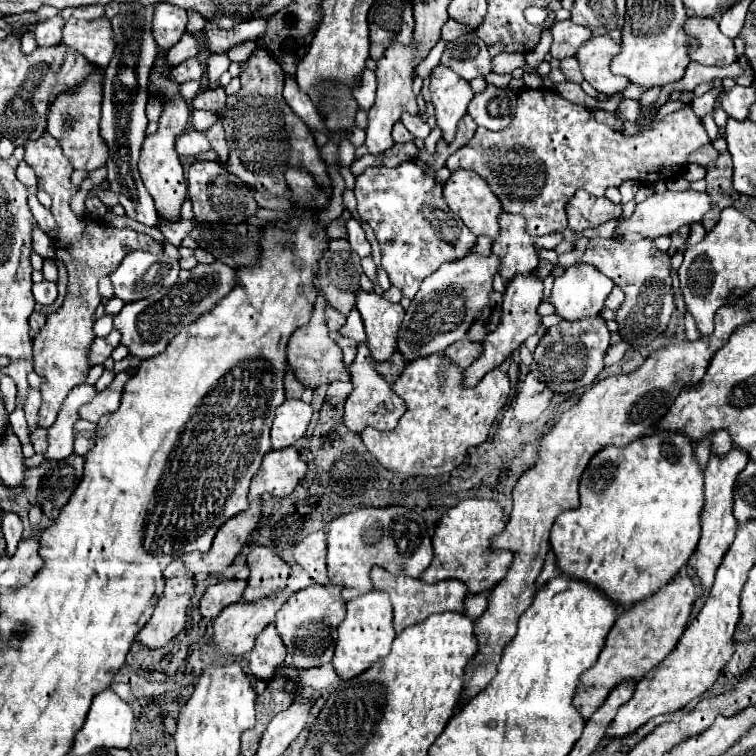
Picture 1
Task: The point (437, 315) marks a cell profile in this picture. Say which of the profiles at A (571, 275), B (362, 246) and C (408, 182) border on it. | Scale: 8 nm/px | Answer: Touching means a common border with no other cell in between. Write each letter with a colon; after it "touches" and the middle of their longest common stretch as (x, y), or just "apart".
A: apart
B: apart
C: touches (436, 270)

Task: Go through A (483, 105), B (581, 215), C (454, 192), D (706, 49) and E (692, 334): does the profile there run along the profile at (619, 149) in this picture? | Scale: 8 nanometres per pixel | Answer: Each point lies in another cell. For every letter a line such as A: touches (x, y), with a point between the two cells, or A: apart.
A: touches (507, 125)
B: touches (573, 195)
C: touches (485, 180)
D: apart
E: apart

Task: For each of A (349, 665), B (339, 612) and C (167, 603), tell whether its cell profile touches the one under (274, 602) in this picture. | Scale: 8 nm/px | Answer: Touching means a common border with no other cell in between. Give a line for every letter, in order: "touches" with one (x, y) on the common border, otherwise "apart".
A: apart
B: touches (277, 613)
C: apart

